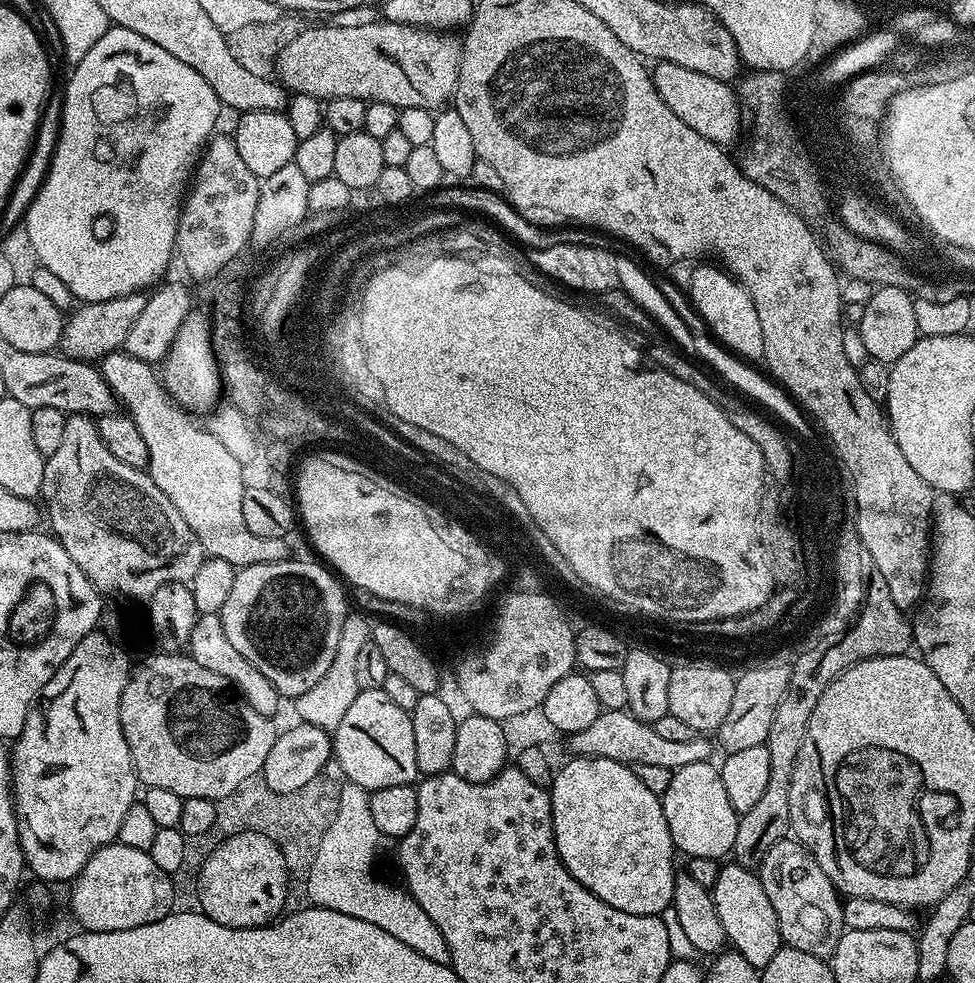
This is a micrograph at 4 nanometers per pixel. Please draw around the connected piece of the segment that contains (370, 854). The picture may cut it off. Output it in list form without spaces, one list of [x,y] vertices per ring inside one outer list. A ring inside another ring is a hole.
[[[345,783],[339,789],[336,816],[322,834],[317,854],[306,870],[308,897],[315,907],[338,910],[350,914],[350,918],[362,918],[378,926],[378,930],[386,930],[386,934],[398,938],[398,942],[406,942],[410,950],[422,954],[422,958],[430,958],[430,962],[451,965],[450,946],[446,946],[442,930],[430,922],[430,914],[426,914],[426,910],[422,910],[403,887],[395,888],[379,880],[372,869],[376,860],[376,843],[381,843],[382,837],[374,826],[374,818],[370,818],[368,798],[366,789],[357,784]]]

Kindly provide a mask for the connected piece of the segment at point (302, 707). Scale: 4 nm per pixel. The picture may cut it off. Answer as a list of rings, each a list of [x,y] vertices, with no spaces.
[[[356,610],[349,611],[342,622],[342,634],[338,634],[338,650],[334,650],[334,662],[330,662],[330,670],[306,690],[306,694],[295,697],[296,712],[301,721],[305,724],[313,724],[315,728],[321,730],[335,730],[338,722],[350,710],[354,698],[362,689],[358,686],[358,673],[354,670],[354,665],[358,663],[358,653],[362,651],[362,646],[370,642],[372,634],[372,624],[362,613]]]

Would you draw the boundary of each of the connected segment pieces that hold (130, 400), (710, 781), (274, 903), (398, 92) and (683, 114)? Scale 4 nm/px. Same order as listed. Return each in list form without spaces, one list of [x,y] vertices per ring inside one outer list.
[[[115,350],[107,353],[99,361],[98,369],[111,388],[113,397],[118,398],[119,403],[121,400],[128,407],[127,415],[138,430],[148,451],[146,472],[151,483],[156,484],[158,490],[162,490],[162,494],[166,494],[166,498],[170,498],[170,502],[174,502],[178,514],[182,514],[182,518],[186,518],[186,526],[190,526],[190,530],[194,530],[198,542],[209,557],[222,558],[222,562],[230,562],[236,565],[237,569],[241,569],[251,564],[278,562],[289,555],[283,539],[262,538],[250,531],[250,526],[246,526],[246,522],[242,518],[242,498],[246,487],[245,465],[240,464],[238,458],[231,456],[230,450],[226,450],[226,446],[222,446],[222,442],[218,442],[218,438],[214,438],[214,434],[210,434],[207,427],[200,425],[199,428],[188,417],[191,415],[165,392],[161,377],[153,365],[129,356],[123,350]]]
[[[715,763],[691,764],[675,769],[670,786],[665,790],[662,803],[666,826],[672,835],[672,843],[677,849],[685,852],[685,857],[710,858],[719,861],[736,847],[736,822],[738,813],[730,806],[730,798],[726,798],[726,786],[722,786],[719,767]]]
[[[236,836],[236,840],[228,840],[228,844],[208,860],[208,868],[204,868],[204,915],[231,928],[263,928],[273,923],[285,911],[280,900],[288,900],[284,896],[285,866],[278,844],[268,844],[264,836]]]
[[[328,22],[325,23],[325,28],[304,28],[281,48],[278,57],[278,80],[289,93],[310,94],[322,102],[334,98],[358,98],[365,102],[390,102],[390,106],[397,110],[436,110],[453,99],[460,73],[462,44],[457,37],[455,40],[452,36],[455,35],[445,34],[435,27],[417,28],[414,24],[387,22],[370,26],[334,26]]]
[[[665,60],[653,63],[650,68],[654,90],[690,126],[690,130],[698,130],[702,138],[713,140],[715,144],[729,146],[740,134],[741,101],[733,87],[718,78],[710,78],[706,74],[698,74],[698,70],[686,70],[686,66],[678,66]]]

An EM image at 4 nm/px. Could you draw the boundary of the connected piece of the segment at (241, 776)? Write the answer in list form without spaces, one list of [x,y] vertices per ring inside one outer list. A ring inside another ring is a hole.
[[[157,651],[140,665],[135,665],[129,675],[128,685],[120,699],[120,721],[126,746],[130,746],[130,758],[134,762],[137,781],[144,788],[158,786],[161,790],[174,790],[174,794],[190,798],[210,798],[218,801],[236,790],[251,775],[264,771],[266,754],[274,746],[278,735],[275,719],[263,716],[254,706],[241,703],[240,716],[236,704],[228,697],[230,685],[214,670],[198,666],[191,655]]]

